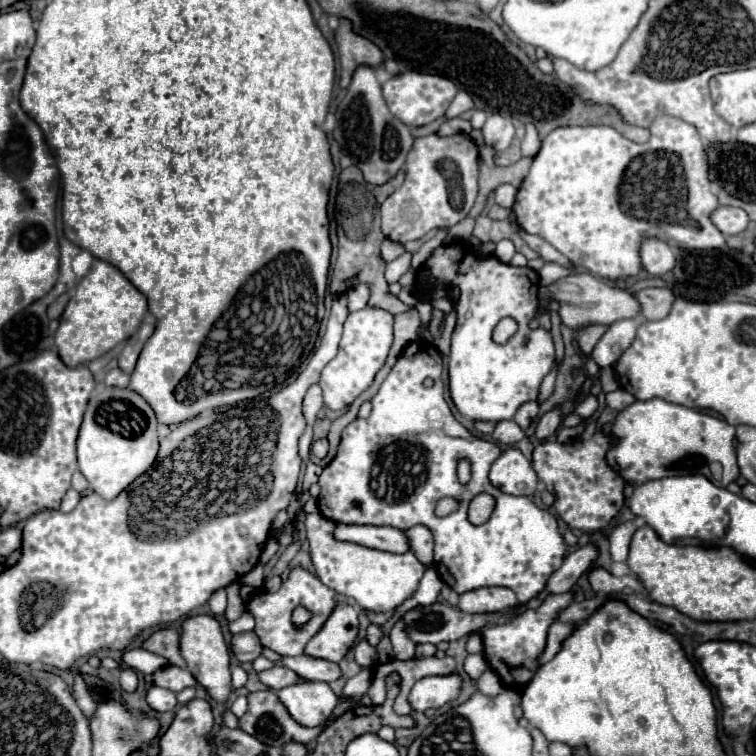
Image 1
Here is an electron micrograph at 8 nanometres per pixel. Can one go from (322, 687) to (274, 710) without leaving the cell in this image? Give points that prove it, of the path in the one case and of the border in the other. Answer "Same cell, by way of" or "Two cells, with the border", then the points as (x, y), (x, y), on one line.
Two cells, with the border (275, 692), (280, 702), (286, 706), (290, 716), (298, 724), (306, 726), (306, 728), (315, 728), (323, 725)

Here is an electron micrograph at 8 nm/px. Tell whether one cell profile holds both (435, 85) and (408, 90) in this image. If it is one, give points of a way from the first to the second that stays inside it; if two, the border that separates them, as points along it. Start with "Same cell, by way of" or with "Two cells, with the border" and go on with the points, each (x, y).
Same cell, by way of (421, 79)

